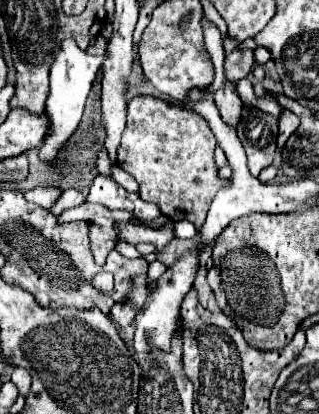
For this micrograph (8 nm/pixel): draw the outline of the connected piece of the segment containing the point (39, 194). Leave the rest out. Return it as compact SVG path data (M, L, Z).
M39 186L39 188L33 188L33 190L25 192L25 198L29 202L35 202L35 204L43 206L43 208L51 208L53 200L57 200L61 196L61 192L63 192L61 188L43 188L43 186Z

